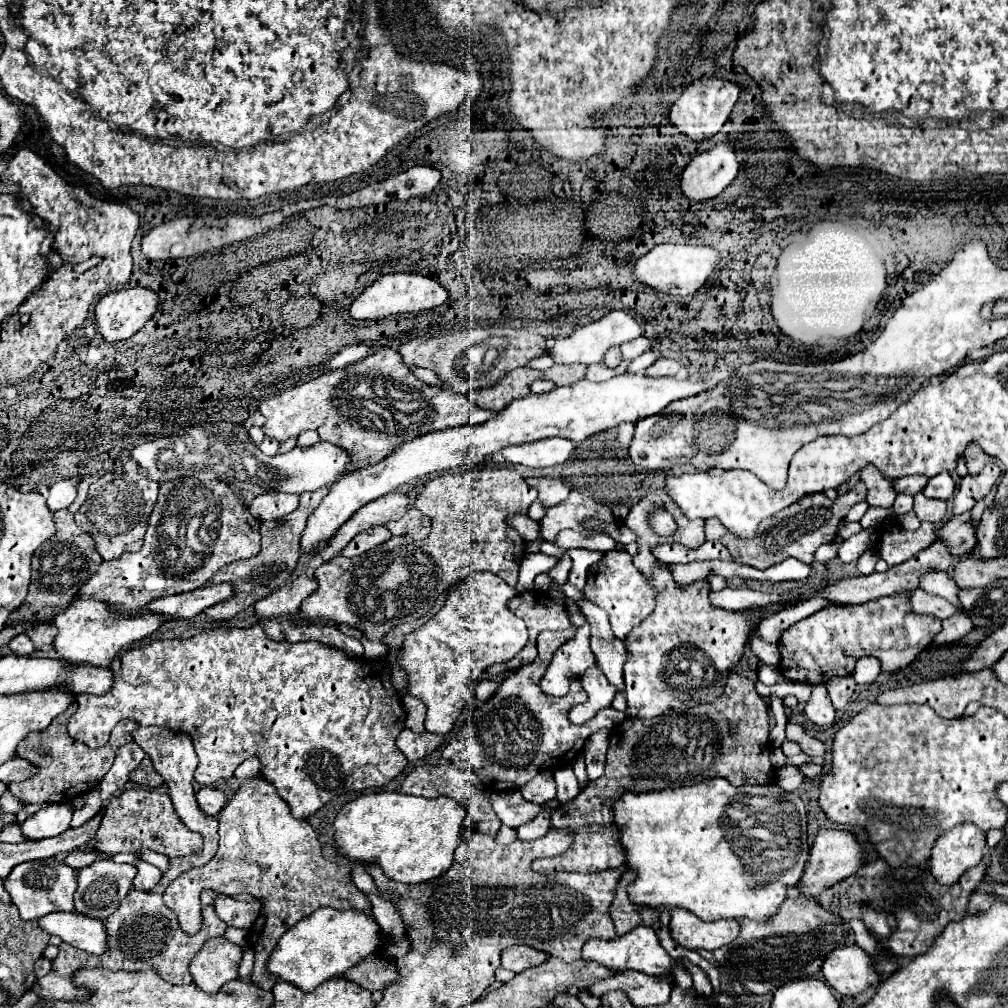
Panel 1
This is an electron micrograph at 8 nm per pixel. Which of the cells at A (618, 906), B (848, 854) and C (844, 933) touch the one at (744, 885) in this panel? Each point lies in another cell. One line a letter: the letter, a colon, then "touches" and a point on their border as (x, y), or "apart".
A: touches (628, 892)
B: touches (804, 866)
C: touches (764, 919)

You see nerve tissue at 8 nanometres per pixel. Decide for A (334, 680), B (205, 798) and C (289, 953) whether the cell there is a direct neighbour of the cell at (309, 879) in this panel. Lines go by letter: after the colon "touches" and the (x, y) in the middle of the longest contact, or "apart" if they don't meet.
A: touches (281, 797)
B: touches (223, 807)
C: touches (299, 921)

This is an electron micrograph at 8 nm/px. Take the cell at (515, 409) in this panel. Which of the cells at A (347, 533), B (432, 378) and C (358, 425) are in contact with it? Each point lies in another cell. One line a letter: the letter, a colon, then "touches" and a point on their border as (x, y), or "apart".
A: touches (353, 514)
B: apart
C: touches (423, 435)

